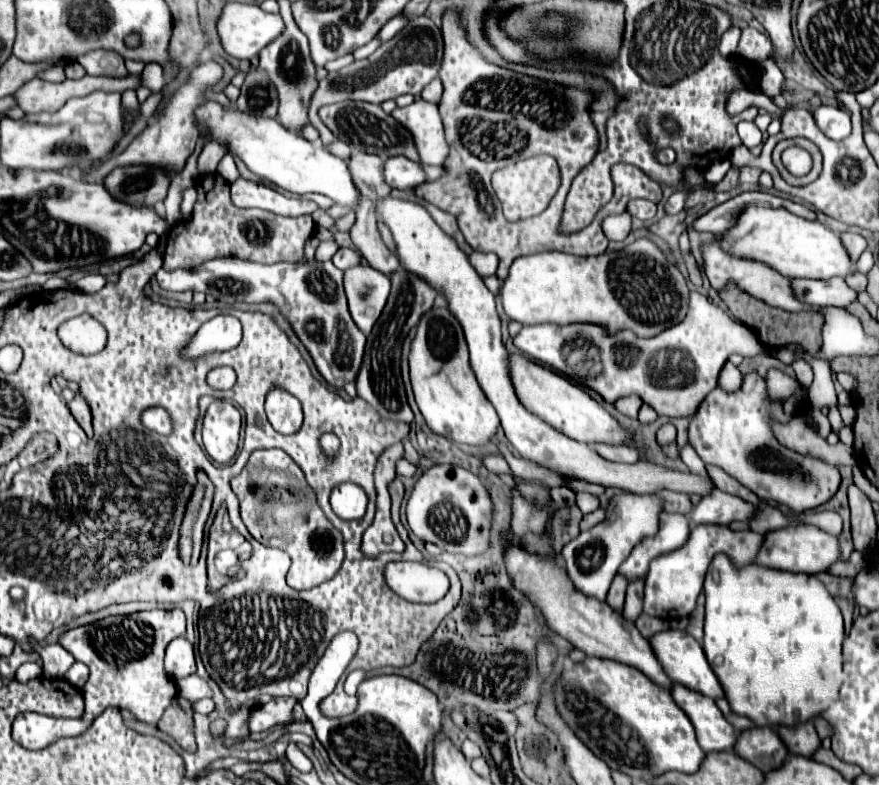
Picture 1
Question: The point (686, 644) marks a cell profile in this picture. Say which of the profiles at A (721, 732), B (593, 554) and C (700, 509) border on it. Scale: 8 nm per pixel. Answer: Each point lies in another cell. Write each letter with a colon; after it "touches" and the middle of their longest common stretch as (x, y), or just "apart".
A: touches (695, 691)
B: apart
C: apart

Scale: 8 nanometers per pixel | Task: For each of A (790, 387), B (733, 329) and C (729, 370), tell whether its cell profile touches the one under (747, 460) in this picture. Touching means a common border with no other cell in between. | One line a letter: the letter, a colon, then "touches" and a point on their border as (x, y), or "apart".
A: touches (769, 392)
B: touches (703, 399)
C: touches (732, 391)

